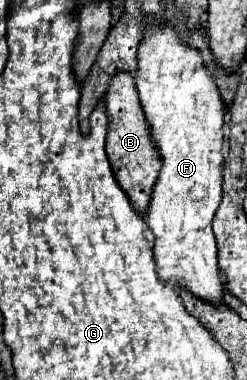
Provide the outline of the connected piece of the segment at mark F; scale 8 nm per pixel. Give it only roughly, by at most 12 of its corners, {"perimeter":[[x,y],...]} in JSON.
{"perimeter":[[145,26],[137,90],[163,168],[159,280],[223,304],[211,230],[225,102],[197,50]]}

